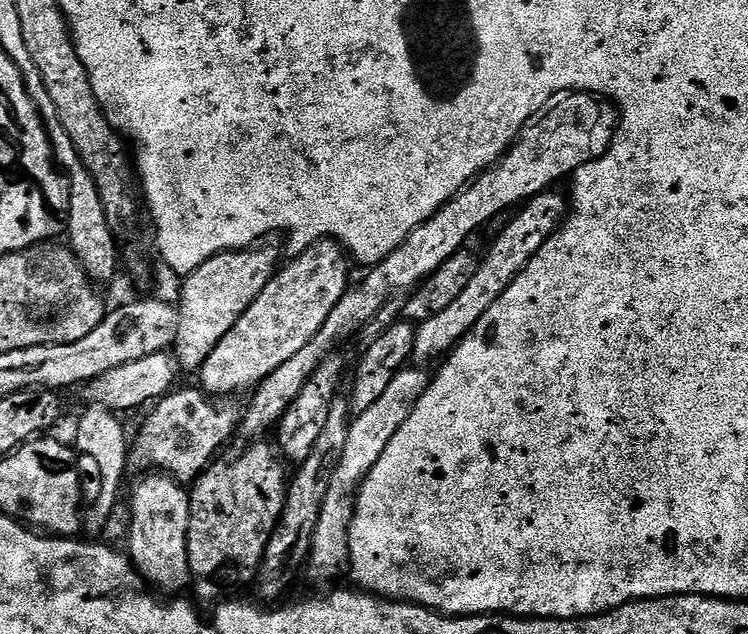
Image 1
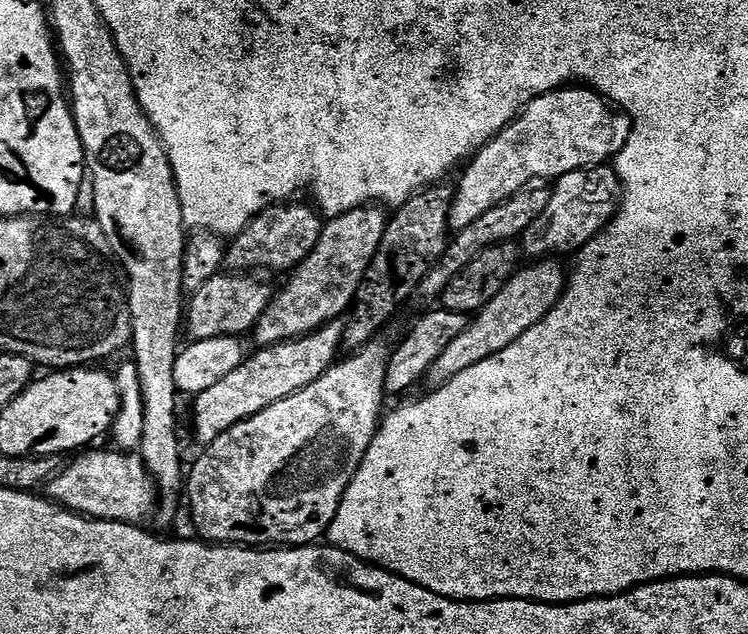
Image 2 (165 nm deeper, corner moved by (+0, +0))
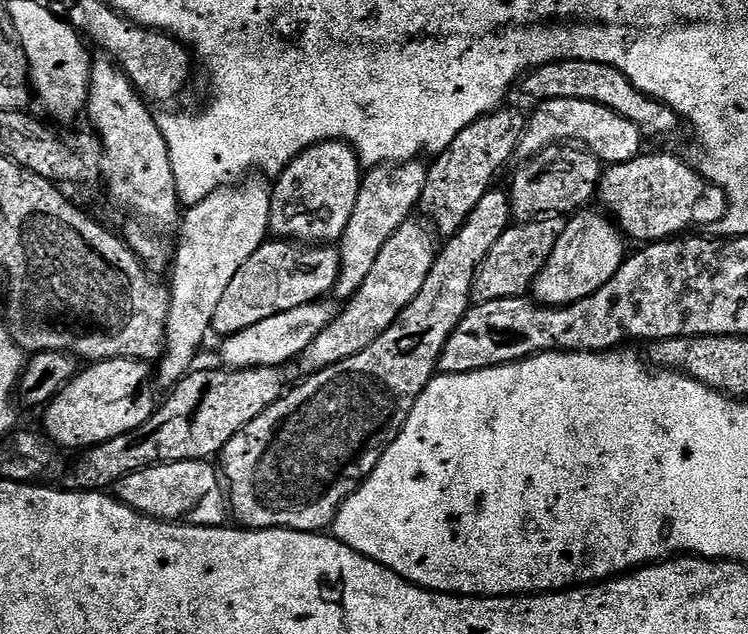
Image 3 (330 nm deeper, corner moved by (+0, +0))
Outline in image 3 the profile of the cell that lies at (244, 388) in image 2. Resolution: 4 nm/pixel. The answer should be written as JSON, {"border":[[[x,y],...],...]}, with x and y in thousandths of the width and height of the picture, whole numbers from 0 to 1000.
{"border":[[[544,350],[536,355],[516,382],[516,388],[505,394],[505,407],[500,407],[500,420],[495,432],[489,432],[489,445],[484,445],[469,473],[451,491],[441,514],[436,514],[436,521],[430,521],[430,527],[425,527],[400,563],[398,574],[408,580],[408,588],[428,587],[443,574],[489,552],[489,546],[495,546],[500,533],[511,528],[528,508],[532,495],[537,495],[559,457],[564,457],[583,410],[586,385],[578,380],[579,368],[563,353]]]}

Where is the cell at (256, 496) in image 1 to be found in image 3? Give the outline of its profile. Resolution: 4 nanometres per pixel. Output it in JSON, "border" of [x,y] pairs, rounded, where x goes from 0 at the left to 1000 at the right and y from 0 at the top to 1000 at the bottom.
{"border":[[[654,300],[634,325],[628,344],[587,393],[575,432],[559,464],[511,528],[489,552],[428,587],[416,588],[401,607],[386,610],[366,640],[350,647],[334,672],[318,678],[291,721],[291,738],[302,759],[307,814],[332,836],[384,833],[386,839],[432,841],[443,834],[460,787],[505,735],[508,719],[537,678],[553,634],[584,591],[586,573],[599,530],[628,484],[631,446],[655,388],[671,375],[686,342],[678,301]]]}

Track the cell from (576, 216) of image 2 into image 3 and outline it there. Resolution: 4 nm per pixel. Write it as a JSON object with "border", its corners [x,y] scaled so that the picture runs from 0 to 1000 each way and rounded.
{"border":[[[861,240],[842,256],[811,260],[802,276],[799,306],[841,380],[881,382],[925,363],[918,360],[955,356],[973,328],[963,295],[941,282],[921,257],[896,243]]]}

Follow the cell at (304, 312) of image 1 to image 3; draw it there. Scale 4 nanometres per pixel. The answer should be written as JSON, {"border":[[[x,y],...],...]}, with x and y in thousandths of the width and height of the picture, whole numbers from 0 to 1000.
{"border":[[[555,252],[531,260],[501,260],[485,276],[473,333],[459,372],[452,380],[455,435],[451,437],[447,453],[451,475],[469,473],[472,464],[484,451],[484,445],[489,445],[489,432],[495,432],[500,407],[505,407],[505,394],[511,394],[511,388],[516,388],[516,382],[536,355],[547,349],[551,328],[553,334],[560,323],[571,271],[571,260],[561,257],[564,256]]]}

